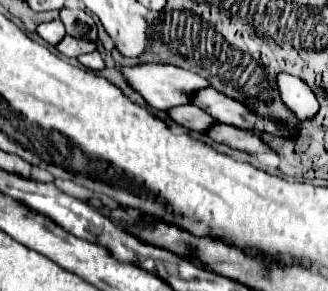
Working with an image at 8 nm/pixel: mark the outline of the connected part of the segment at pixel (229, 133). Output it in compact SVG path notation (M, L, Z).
M219 125L219 129L211 129L211 133L207 133L213 141L229 145L233 149L239 151L247 151L247 153L273 153L271 147L267 147L267 143L255 135L255 133L247 133L239 127L233 125Z

